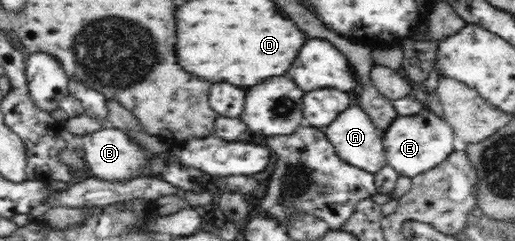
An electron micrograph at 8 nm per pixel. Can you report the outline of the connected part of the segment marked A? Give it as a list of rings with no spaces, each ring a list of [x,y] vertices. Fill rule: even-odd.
[[[348,106],[343,109],[328,127],[322,128],[322,131],[328,138],[328,142],[334,146],[338,157],[342,158],[347,164],[374,174],[387,164],[384,146],[382,146],[384,130],[378,129],[361,107]]]

